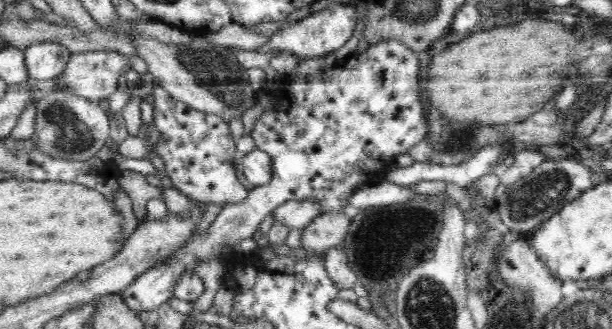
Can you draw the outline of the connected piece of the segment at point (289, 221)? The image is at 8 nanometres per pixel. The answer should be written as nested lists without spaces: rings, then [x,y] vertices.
[[[291,200],[272,212],[274,221],[292,229],[303,229],[320,215],[322,206],[314,200]]]

